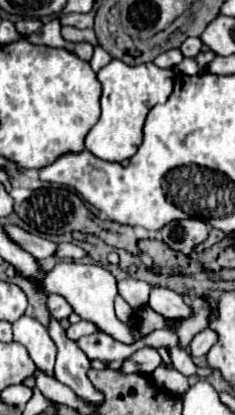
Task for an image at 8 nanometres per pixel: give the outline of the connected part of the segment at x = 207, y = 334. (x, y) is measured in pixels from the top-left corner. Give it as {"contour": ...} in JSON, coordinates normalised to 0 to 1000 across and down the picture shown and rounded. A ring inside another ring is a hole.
{"contour":[[[872,793],[843,802],[809,827],[813,855],[826,860],[868,858],[894,846],[902,827],[923,822],[923,802],[898,793]]]}

